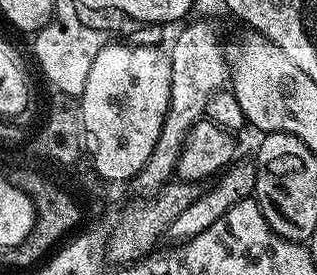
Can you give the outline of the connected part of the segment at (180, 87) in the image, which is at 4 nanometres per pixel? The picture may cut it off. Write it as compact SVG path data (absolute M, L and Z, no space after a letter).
M190 19L184 25L186 28L174 38L173 48L168 49L171 62L171 98L168 100L163 130L155 142L155 150L151 150L151 158L147 158L143 170L139 170L135 178L135 185L137 184L141 194L158 192L174 177L187 134L206 115L208 100L223 88L223 78L228 77L223 39L221 40L221 32L217 29L216 22L192 20Z

